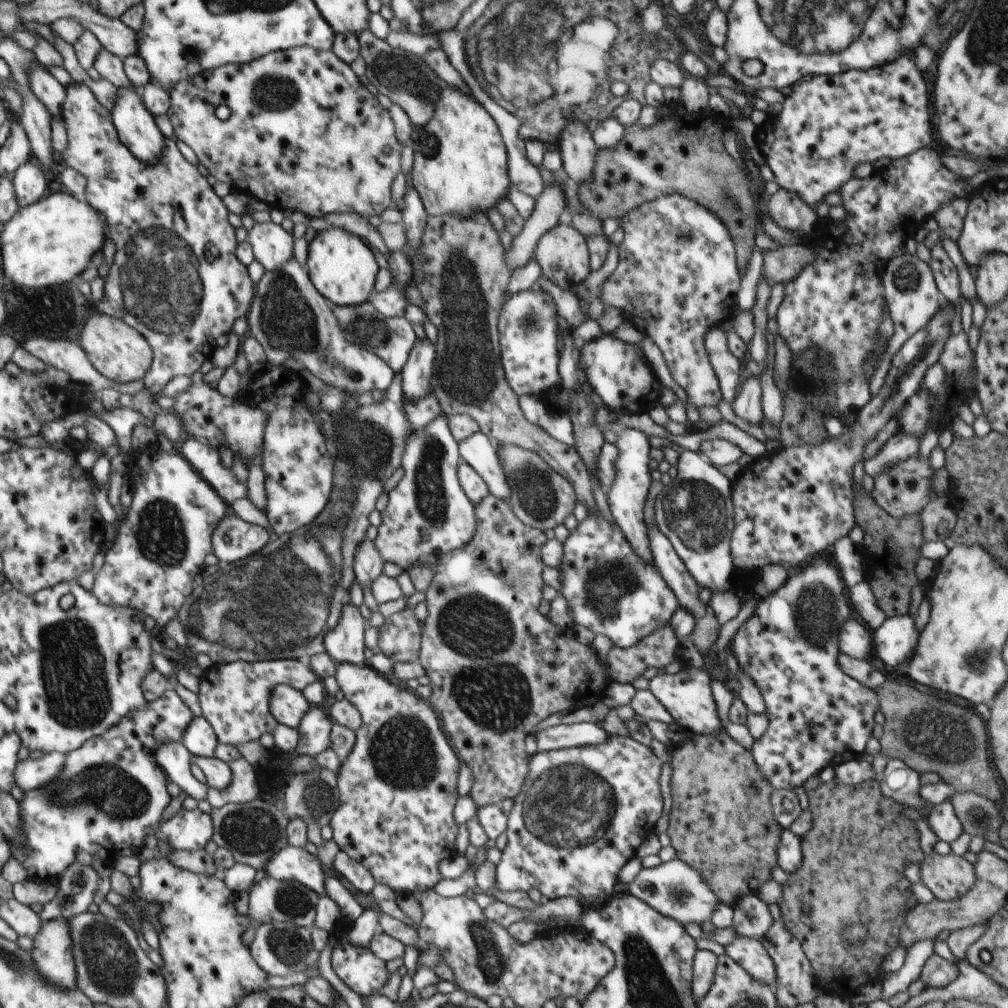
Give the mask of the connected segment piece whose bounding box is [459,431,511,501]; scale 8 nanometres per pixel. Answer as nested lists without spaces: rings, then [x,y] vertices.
[[[478,431],[459,442],[459,451],[462,461],[468,463],[484,479],[490,494],[508,501],[511,496],[509,482],[492,440]]]

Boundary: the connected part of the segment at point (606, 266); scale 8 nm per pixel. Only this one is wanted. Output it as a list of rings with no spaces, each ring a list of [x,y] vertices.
[[[610,245],[605,263],[597,270],[591,271],[585,281],[579,285],[570,288],[576,293],[582,310],[591,316],[591,319],[597,320],[604,313],[606,308],[601,299],[602,283],[610,278],[617,267],[619,261],[619,245]]]

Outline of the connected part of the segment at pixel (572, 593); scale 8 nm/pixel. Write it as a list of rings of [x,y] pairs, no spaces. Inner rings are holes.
[[[598,510],[596,513],[588,513],[587,518],[579,523],[576,532],[570,533],[562,544],[562,594],[568,602],[570,615],[573,616],[575,624],[590,628],[595,635],[608,636],[617,647],[628,648],[652,631],[663,627],[680,607],[679,600],[661,577],[659,570],[647,565],[633,552],[624,533],[618,526],[610,526]]]

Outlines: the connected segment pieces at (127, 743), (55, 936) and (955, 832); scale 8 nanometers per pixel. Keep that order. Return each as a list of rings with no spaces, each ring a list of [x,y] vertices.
[[[170,687],[160,698],[146,702],[146,707],[142,707],[139,708],[139,710],[130,712],[130,714],[128,714],[128,716],[122,720],[122,724],[116,724],[116,728],[112,728],[112,732],[106,732],[106,734],[100,735],[99,737],[87,740],[87,742],[84,743],[82,747],[67,753],[63,771],[52,783],[37,788],[36,790],[28,791],[27,793],[24,792],[25,797],[24,800],[19,802],[19,807],[23,820],[21,831],[23,832],[27,842],[23,843],[22,845],[16,845],[15,843],[11,842],[11,839],[8,840],[11,844],[11,856],[17,861],[20,861],[26,867],[26,870],[29,872],[27,878],[38,880],[41,883],[58,883],[61,876],[64,874],[64,872],[66,872],[67,868],[76,861],[75,854],[78,852],[78,850],[88,852],[91,854],[91,856],[98,854],[100,858],[106,862],[106,864],[112,864],[115,860],[118,860],[118,858],[122,858],[122,856],[140,856],[140,850],[142,850],[142,846],[144,846],[144,832],[146,832],[146,836],[150,836],[150,834],[156,834],[159,842],[161,840],[168,840],[170,846],[172,846],[174,850],[184,849],[192,852],[204,849],[206,844],[210,842],[210,839],[213,838],[214,834],[213,820],[211,819],[210,815],[200,811],[198,808],[193,811],[181,811],[180,809],[174,818],[170,818],[168,822],[162,822],[162,812],[164,812],[164,808],[170,804],[170,794],[168,794],[168,790],[166,790],[166,784],[168,784],[169,776],[167,775],[167,772],[159,765],[159,761],[157,761],[155,757],[157,748],[161,747],[165,743],[182,743],[181,740],[184,731],[193,721],[193,718],[194,716],[192,711],[190,711],[190,708],[182,701],[182,699],[180,699],[180,696],[176,693],[176,691]]]
[[[56,918],[43,922],[40,932],[36,933],[31,952],[45,981],[65,989],[76,987],[77,967],[72,945],[68,919]]]
[[[948,800],[934,805],[927,816],[927,821],[939,840],[951,843],[962,833],[960,819]]]

